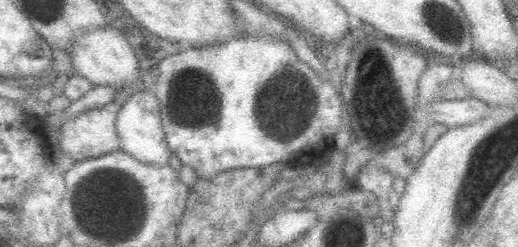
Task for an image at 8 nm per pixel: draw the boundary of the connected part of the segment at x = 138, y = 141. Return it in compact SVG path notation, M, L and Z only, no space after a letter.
M149 89L134 92L134 95L125 95L115 126L120 149L124 153L136 157L142 163L168 165L170 149L168 149L167 141L164 139L165 132L161 124L161 111L157 97Z

